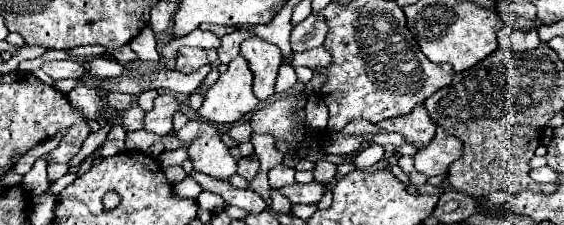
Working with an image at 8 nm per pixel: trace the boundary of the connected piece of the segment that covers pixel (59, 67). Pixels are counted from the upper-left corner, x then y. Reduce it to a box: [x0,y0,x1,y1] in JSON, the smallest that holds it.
[42,60,86,78]

